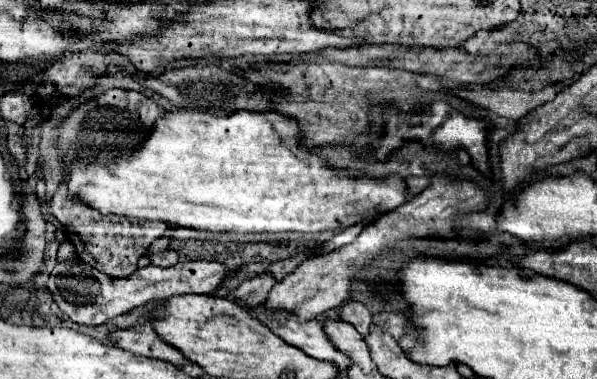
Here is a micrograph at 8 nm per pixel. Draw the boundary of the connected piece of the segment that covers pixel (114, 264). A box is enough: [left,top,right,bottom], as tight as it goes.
[50,182,168,278]

